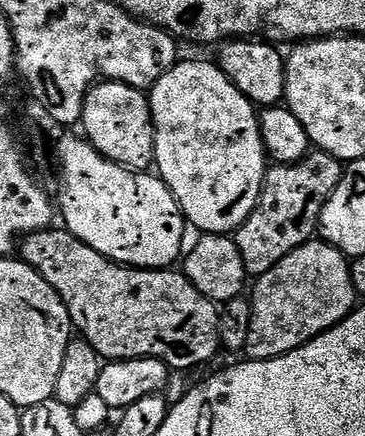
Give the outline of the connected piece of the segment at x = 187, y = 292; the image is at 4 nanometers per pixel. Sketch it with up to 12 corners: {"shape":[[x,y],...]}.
{"shape":[[72,232],[20,258],[109,362],[219,354],[219,308],[181,270],[128,267]]}

